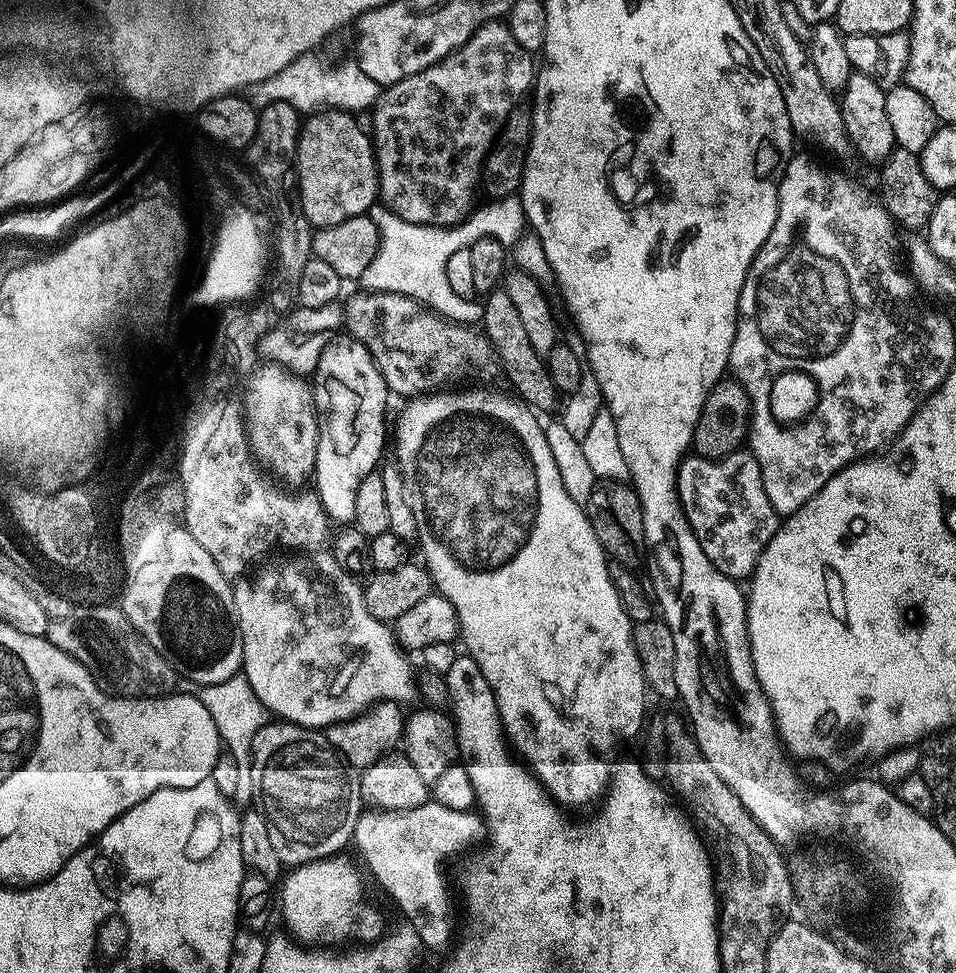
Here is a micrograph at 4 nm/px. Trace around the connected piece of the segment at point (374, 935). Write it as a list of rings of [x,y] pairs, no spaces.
[[[337,854],[301,864],[283,877],[284,889],[278,892],[278,916],[284,919],[287,935],[297,945],[312,950],[336,950],[339,944],[351,940],[376,942],[385,935],[383,914],[364,897],[365,877],[361,869],[344,858]]]

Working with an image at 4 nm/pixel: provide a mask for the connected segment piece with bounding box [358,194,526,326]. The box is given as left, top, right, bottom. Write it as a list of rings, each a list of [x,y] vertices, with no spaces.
[[[519,195],[503,196],[501,200],[488,202],[485,208],[477,207],[460,223],[447,226],[415,224],[402,218],[391,207],[380,207],[373,207],[370,212],[372,221],[380,227],[379,254],[360,276],[359,287],[362,286],[360,288],[369,293],[393,292],[399,296],[409,296],[455,324],[479,325],[484,318],[484,309],[475,299],[467,300],[452,289],[452,280],[448,277],[448,259],[455,252],[463,253],[474,242],[487,236],[505,246],[517,244],[526,232],[524,204]]]

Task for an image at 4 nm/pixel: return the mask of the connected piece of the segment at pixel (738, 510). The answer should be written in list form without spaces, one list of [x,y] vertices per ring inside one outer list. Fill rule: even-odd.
[[[737,450],[721,460],[685,455],[675,470],[675,483],[676,499],[706,558],[737,582],[743,581],[743,576],[751,577],[762,550],[782,523],[774,506],[770,506],[770,498],[766,498],[762,470],[751,451]]]

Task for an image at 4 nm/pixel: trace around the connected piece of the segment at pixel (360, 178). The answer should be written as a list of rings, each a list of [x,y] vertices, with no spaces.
[[[329,110],[309,115],[303,121],[294,153],[294,168],[299,173],[298,197],[300,196],[300,204],[304,207],[302,216],[313,229],[338,226],[338,222],[346,222],[348,218],[365,215],[377,203],[380,173],[376,167],[374,144],[369,133],[367,136],[356,120],[358,119],[353,113]]]

